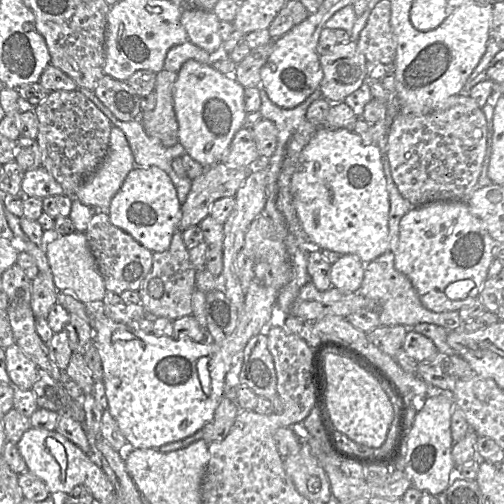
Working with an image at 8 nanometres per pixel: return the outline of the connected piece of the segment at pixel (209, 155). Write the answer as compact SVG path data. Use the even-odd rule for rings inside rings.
M187 60L177 73L173 101L179 143L185 152L204 168L221 163L233 136L244 127L244 87L210 64Z

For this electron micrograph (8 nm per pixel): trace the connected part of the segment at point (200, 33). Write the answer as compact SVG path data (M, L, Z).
M182 10L181 12L181 23L189 36L189 41L209 53L219 53L223 48L219 22L214 11Z

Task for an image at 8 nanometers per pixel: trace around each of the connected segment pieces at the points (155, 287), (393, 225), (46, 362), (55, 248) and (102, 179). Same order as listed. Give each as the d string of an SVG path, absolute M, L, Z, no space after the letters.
M176 231L169 248L163 252L153 252L152 268L139 288L140 303L154 318L167 318L172 321L192 315L192 295L196 289L196 269L189 250L185 246L181 231Z
M383 158L382 163L390 201L388 248L385 253L365 265L364 278L357 293L377 303L378 315L382 326L403 325L409 329L419 323L431 323L442 326L449 331L462 329L463 321L460 318L459 311L436 313L424 307L411 280L395 268L395 254L399 243L400 220L413 206L401 195L397 185L393 181L389 160Z
M10 307L8 319L12 328L14 342L22 349L39 369L45 370L54 380L61 380L61 369L51 357L48 345L41 340L35 328L32 307Z
M48 230L43 236L44 251L53 275L56 288L62 293L71 293L83 303L103 301L106 293L104 280L98 270L84 232L75 231L65 236L57 236Z
M112 126L108 153L104 161L96 172L80 185L74 198L94 208L95 212L109 214L111 200L135 167L138 166L124 133Z

